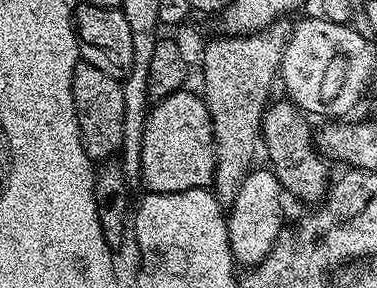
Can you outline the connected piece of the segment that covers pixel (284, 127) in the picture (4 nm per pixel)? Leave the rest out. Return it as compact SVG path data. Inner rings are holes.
M287 99L273 100L264 110L260 124L262 149L268 152L272 174L280 181L281 190L289 198L297 197L300 201L319 203L328 196L330 176L329 162L318 155L314 144L314 129L308 126L309 118L297 105ZM289 193L289 194L288 194Z

